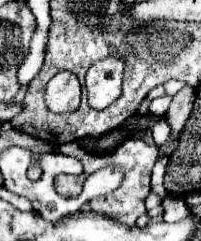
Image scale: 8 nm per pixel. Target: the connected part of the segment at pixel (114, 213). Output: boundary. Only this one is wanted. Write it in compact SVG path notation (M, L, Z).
M128 139L124 143L120 143L114 151L106 153L106 155L90 155L84 149L78 147L78 143L66 143L56 147L56 151L66 151L70 155L74 155L76 159L80 159L84 163L84 167L104 167L104 165L118 165L124 169L124 183L112 191L110 195L98 197L90 201L91 210L112 217L120 223L126 225L136 225L136 219L146 211L144 207L144 197L150 193L150 175L152 175L152 167L156 163L158 157L158 147L156 145L148 145L142 139Z

